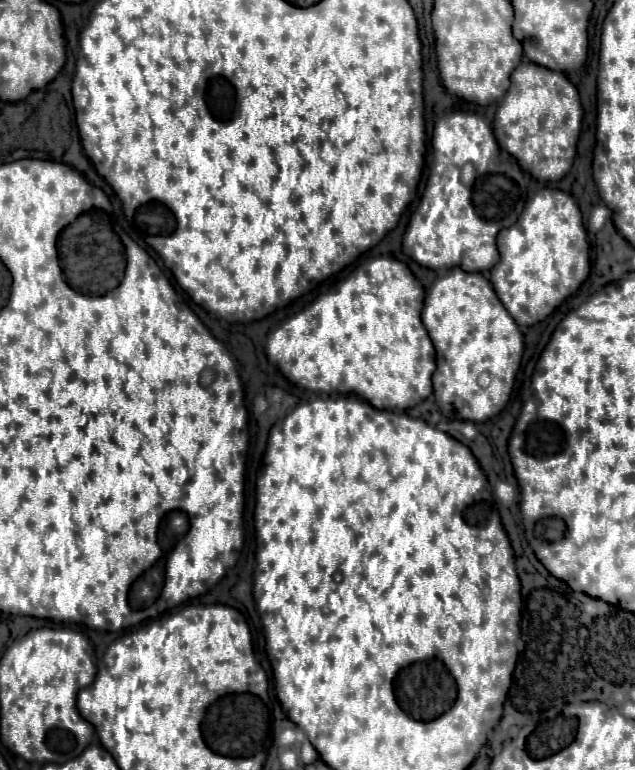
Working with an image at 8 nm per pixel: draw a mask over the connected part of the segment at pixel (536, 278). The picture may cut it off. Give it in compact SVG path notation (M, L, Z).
M542 189L524 207L516 225L498 233L500 263L490 281L518 325L534 325L546 319L590 273L590 247L582 213L572 195L558 189Z

